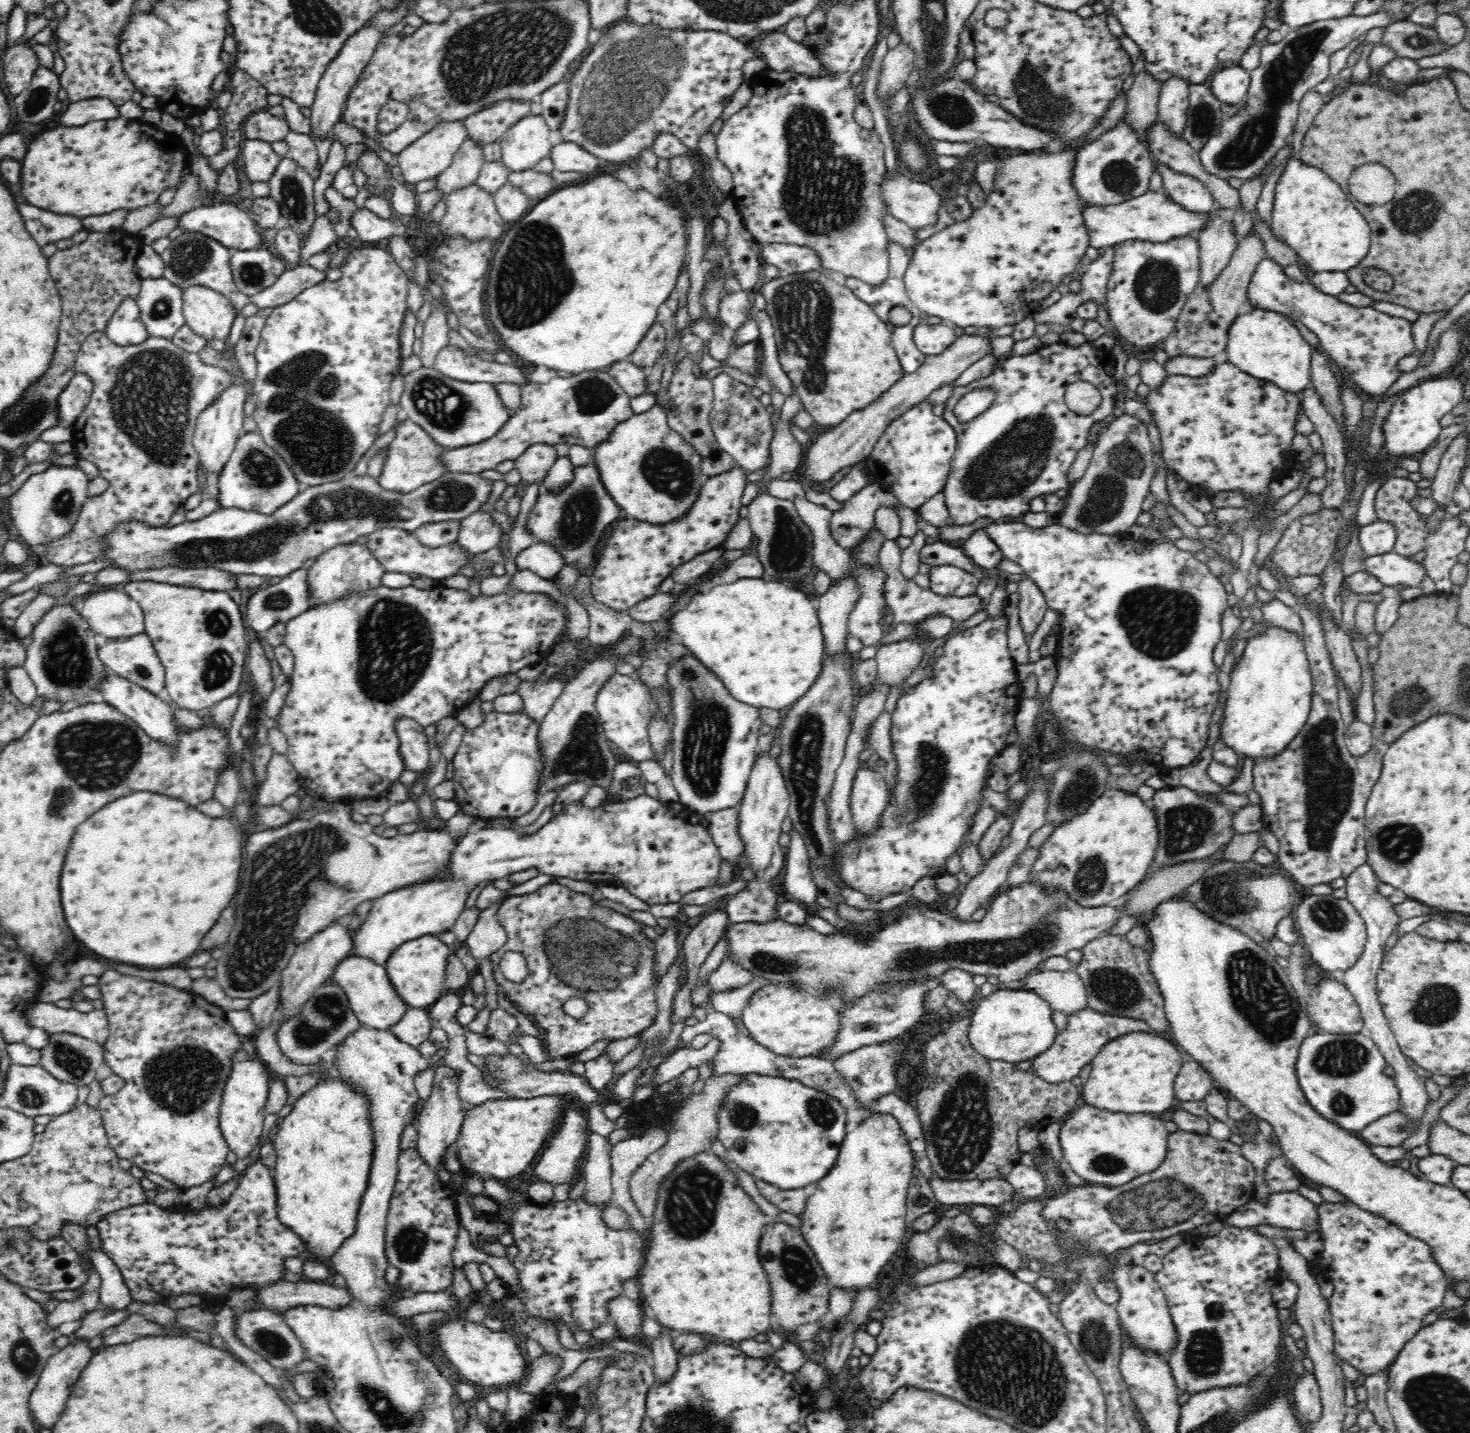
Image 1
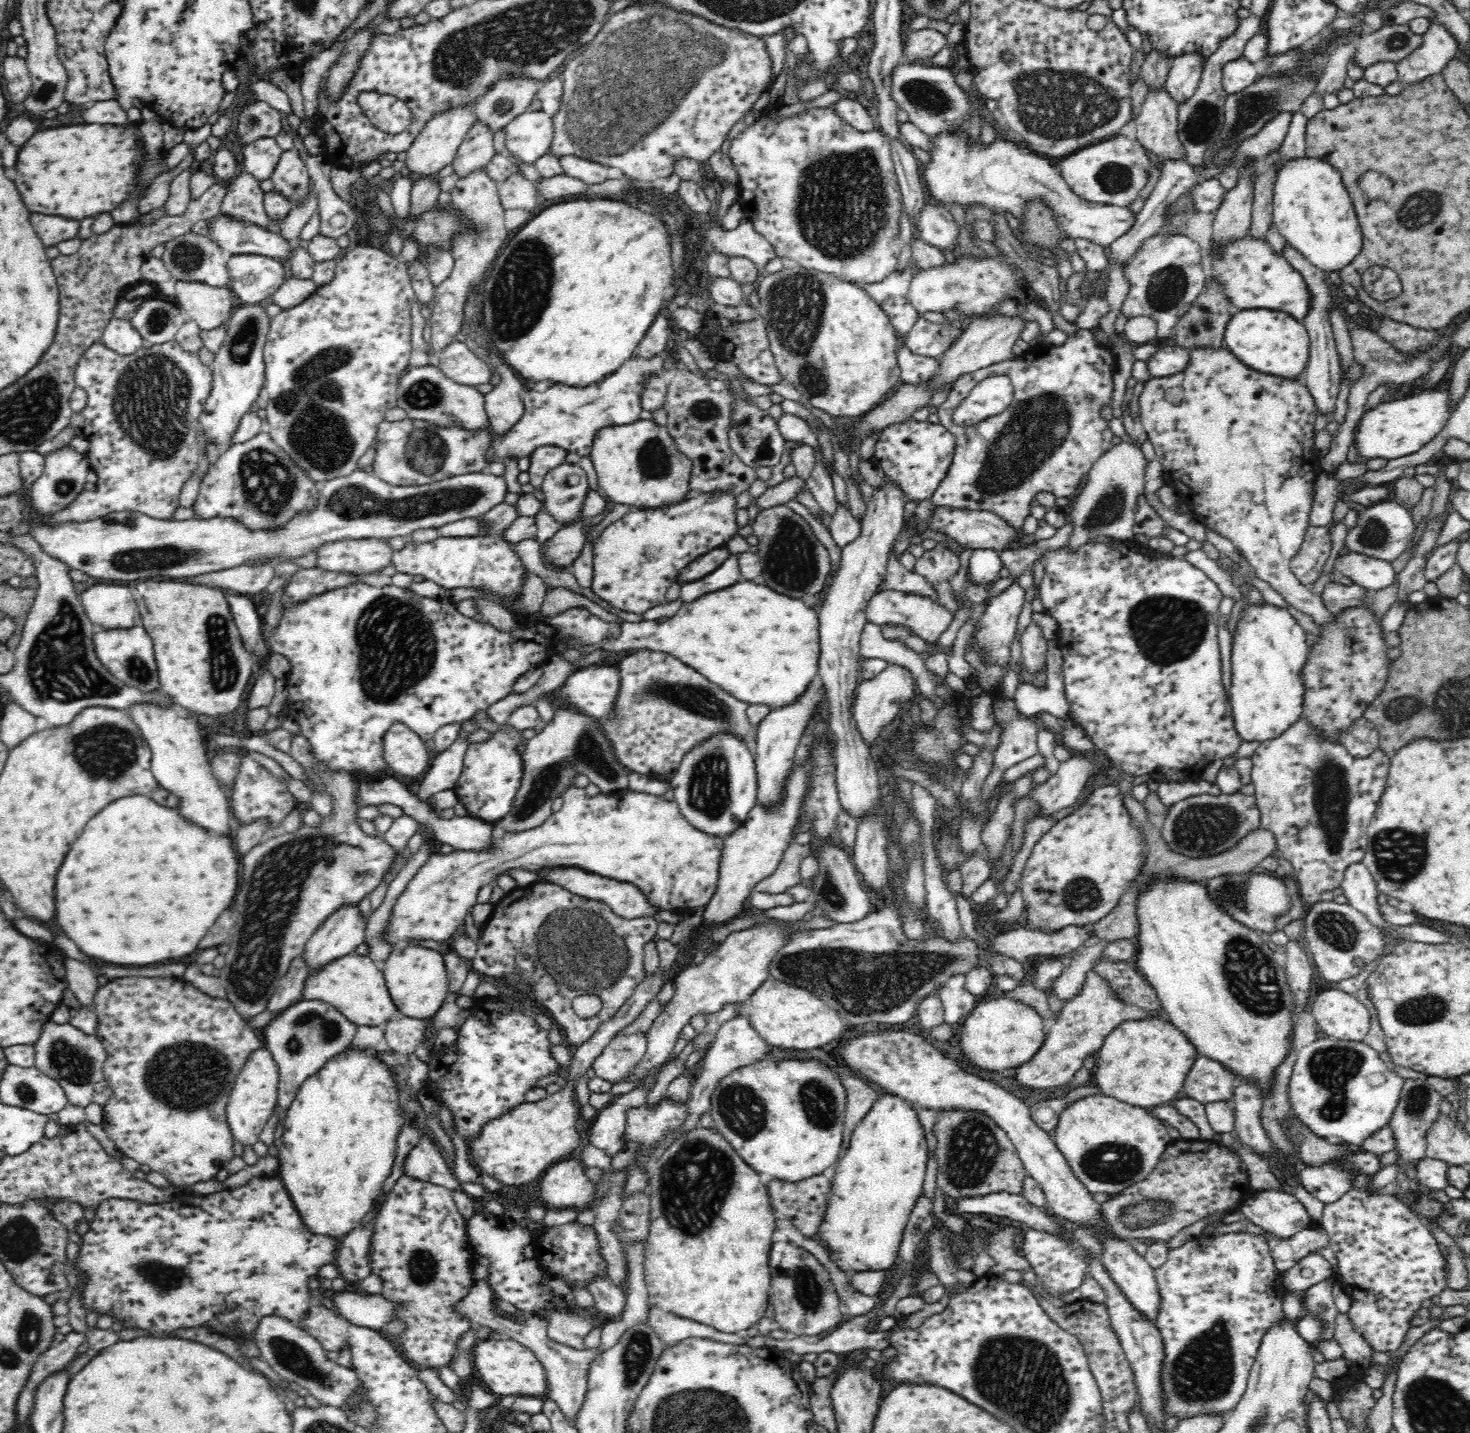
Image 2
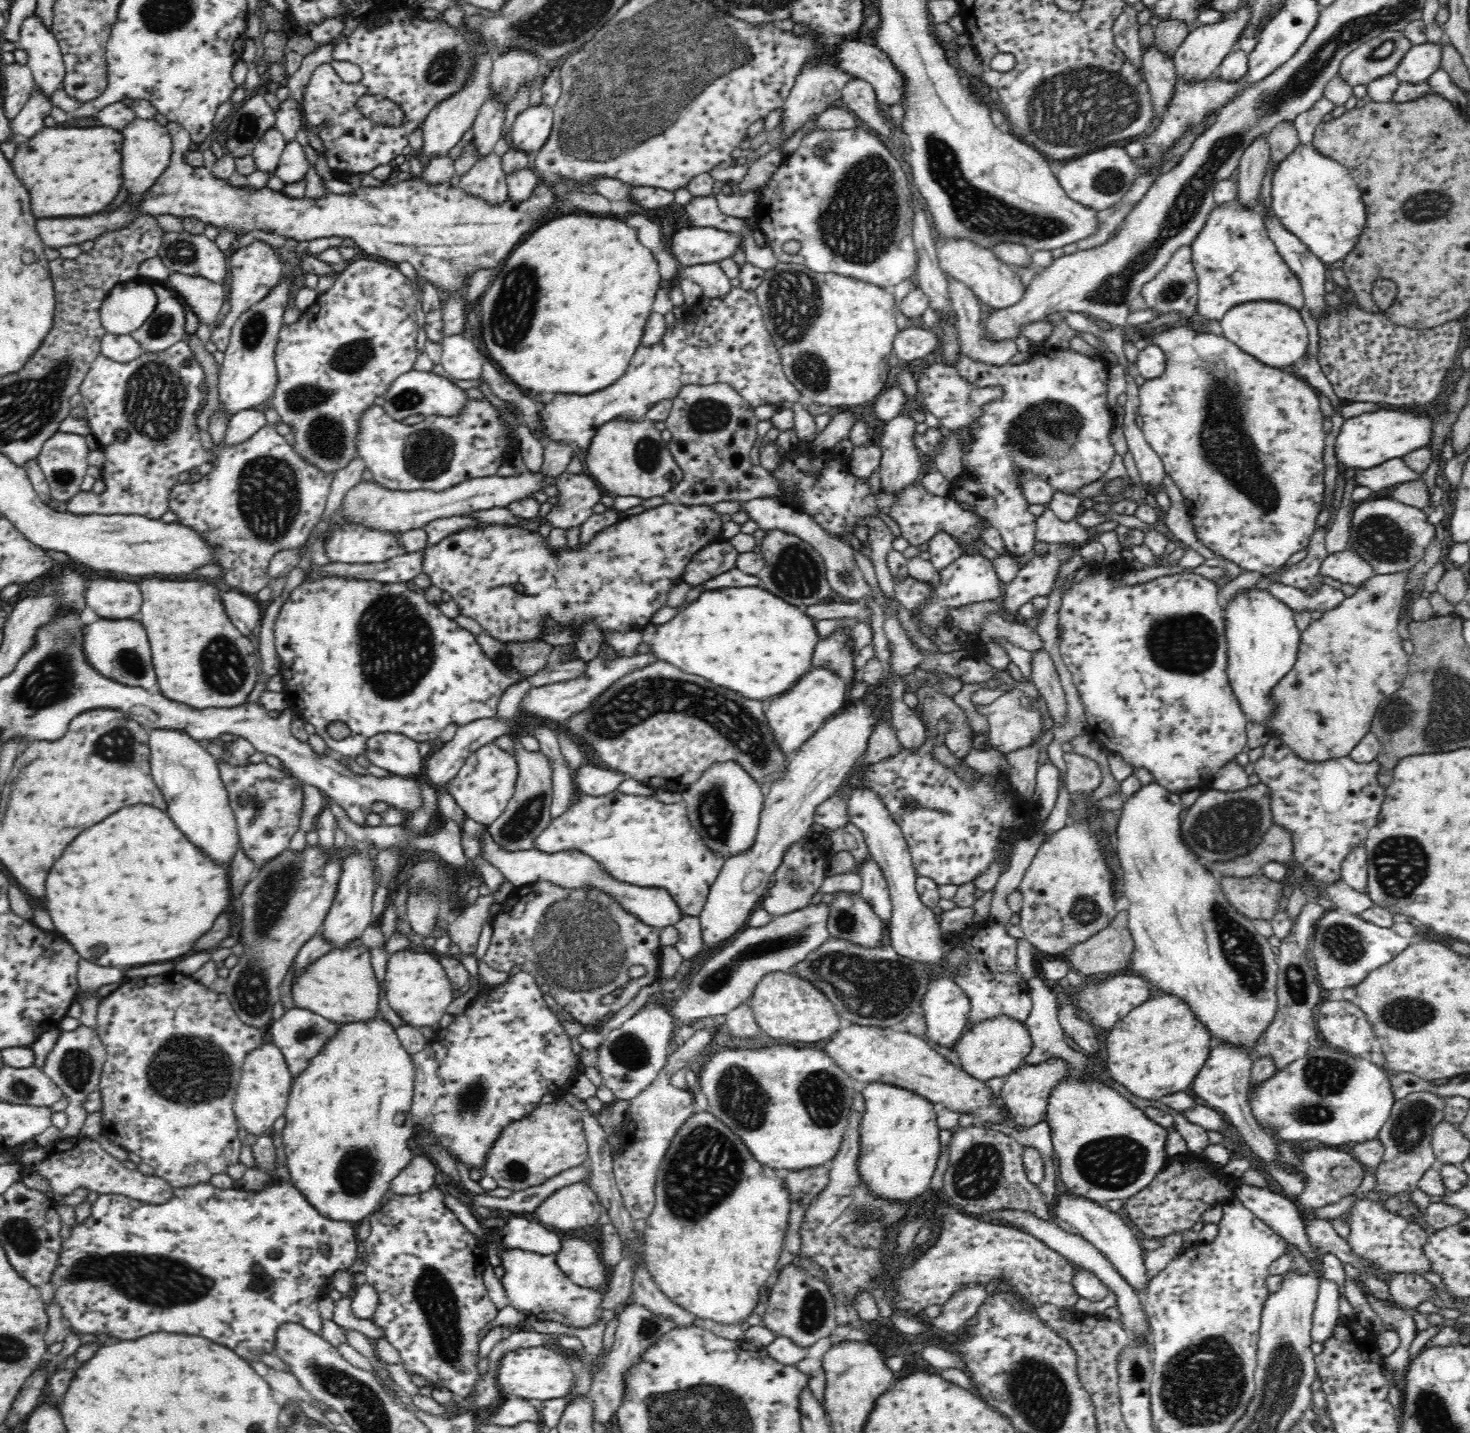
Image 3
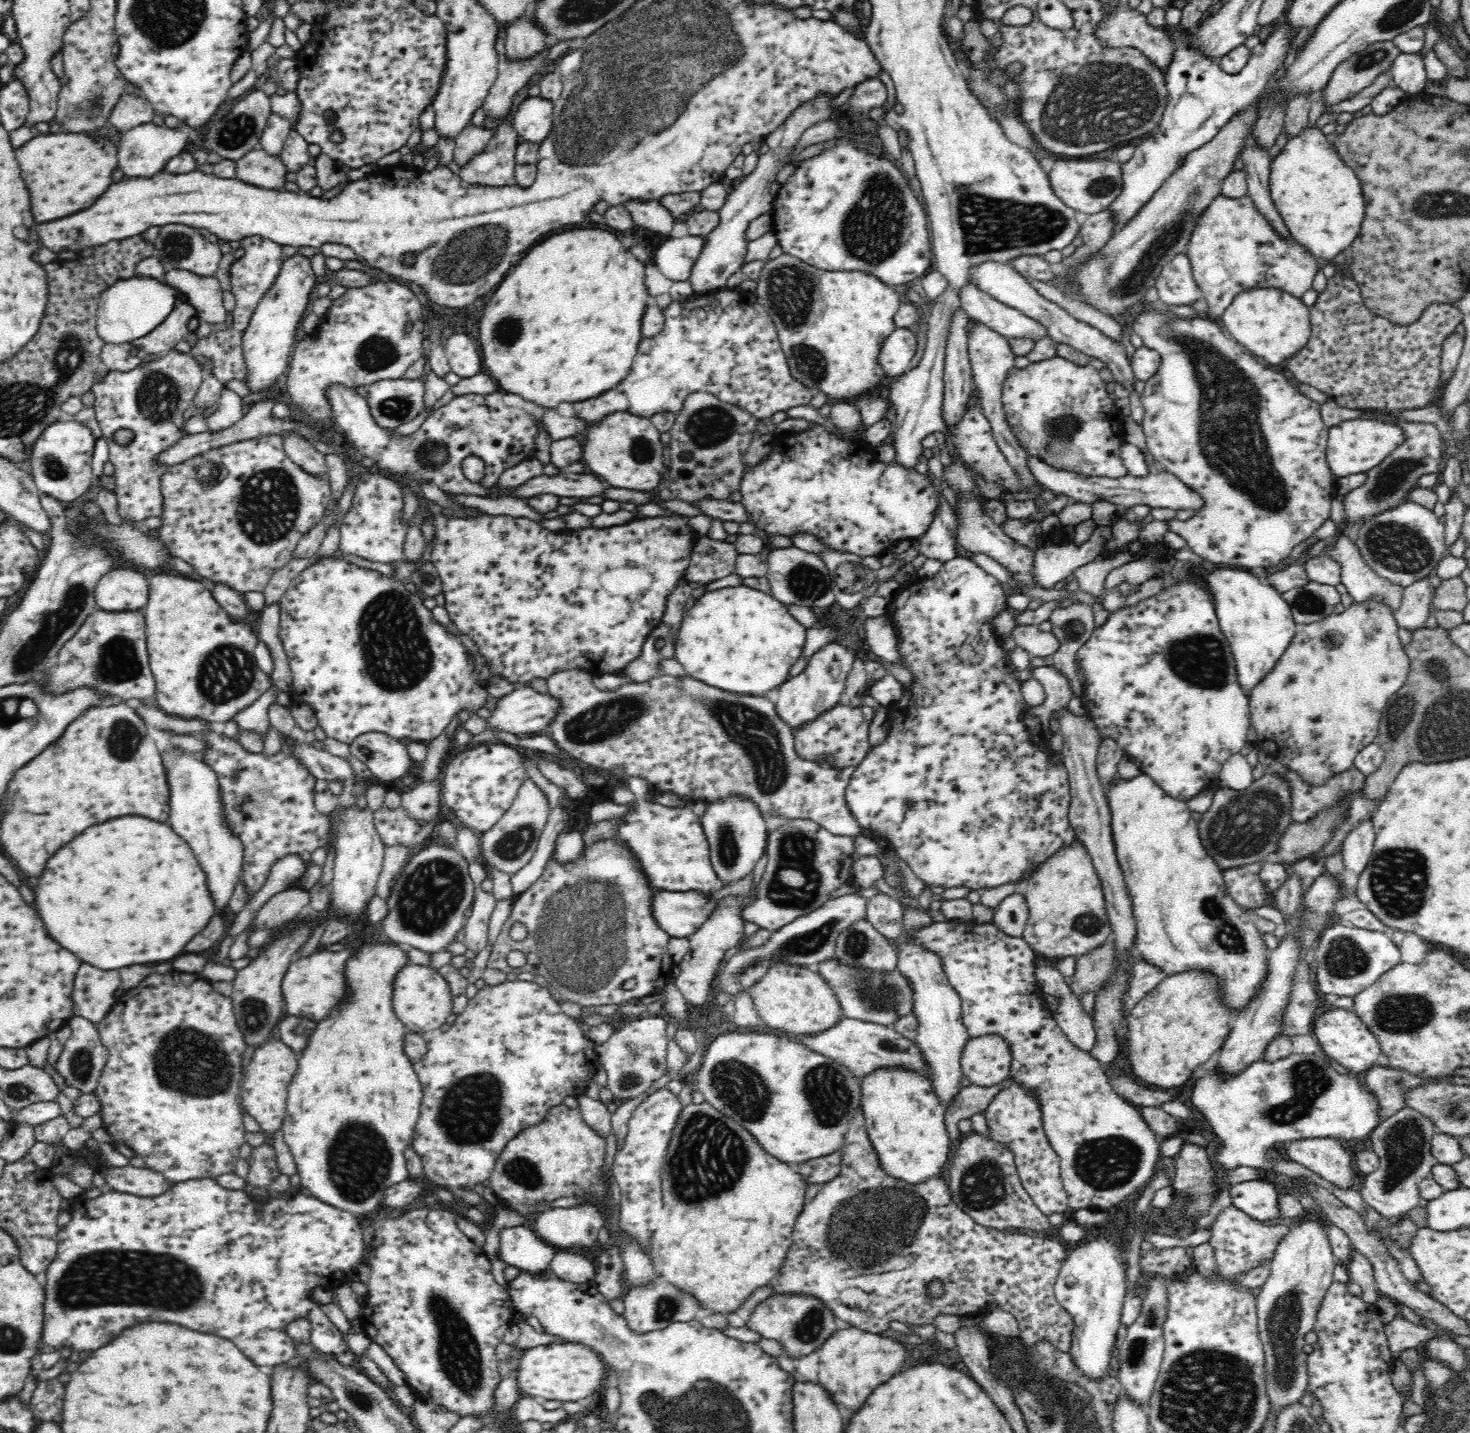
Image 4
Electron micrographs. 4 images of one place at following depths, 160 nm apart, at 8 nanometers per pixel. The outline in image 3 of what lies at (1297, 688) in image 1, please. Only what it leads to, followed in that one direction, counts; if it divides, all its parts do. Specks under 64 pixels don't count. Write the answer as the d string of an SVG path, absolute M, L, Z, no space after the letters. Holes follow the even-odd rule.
M1252 587L1230 601L1223 601L1227 638L1227 675L1233 695L1246 722L1268 727L1279 714L1272 690L1294 668L1301 632L1296 627L1296 612L1268 591Z

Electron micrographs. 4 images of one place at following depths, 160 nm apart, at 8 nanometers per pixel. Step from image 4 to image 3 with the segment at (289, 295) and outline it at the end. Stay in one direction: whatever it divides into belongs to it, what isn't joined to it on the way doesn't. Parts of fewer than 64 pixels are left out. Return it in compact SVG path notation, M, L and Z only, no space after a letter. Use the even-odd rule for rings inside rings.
M288 270L282 284L275 287L261 302L240 313L233 322L229 343L223 350L224 360L218 372L219 410L229 421L234 414L252 409L270 399L276 384L276 363L273 348L276 346L277 332L283 323L283 314L288 307L290 287L293 284L294 270Z

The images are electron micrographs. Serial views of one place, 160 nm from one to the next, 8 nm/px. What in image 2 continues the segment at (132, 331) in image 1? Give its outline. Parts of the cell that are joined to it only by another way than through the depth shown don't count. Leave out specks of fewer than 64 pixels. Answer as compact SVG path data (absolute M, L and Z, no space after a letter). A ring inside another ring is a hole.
M112 317L104 327L101 342L119 354L132 354L143 346L142 334L128 317Z

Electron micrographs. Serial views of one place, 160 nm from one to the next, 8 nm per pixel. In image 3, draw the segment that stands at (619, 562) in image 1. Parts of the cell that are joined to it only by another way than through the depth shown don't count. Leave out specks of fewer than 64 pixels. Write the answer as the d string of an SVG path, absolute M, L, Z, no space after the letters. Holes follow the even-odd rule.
M660 504L660 506L651 507L641 514L628 515L622 519L616 521L616 524L608 525L608 528L600 530L588 544L584 546L578 546L576 550L566 548L558 554L553 554L547 549L546 538L542 537L538 532L525 532L525 530L519 530L519 528L508 528L507 526L486 526L486 528L466 528L466 530L460 530L456 534L450 534L440 540L440 542L426 545L422 552L416 555L421 561L421 572L427 574L431 580L431 585L439 587L442 591L451 594L452 600L460 607L460 612L465 616L468 616L476 620L480 626L490 636L500 640L504 644L508 642L528 642L530 640L539 640L540 623L546 616L550 615L554 619L560 621L562 625L574 625L578 629L582 630L582 626L588 622L588 620L594 620L596 626L600 630L605 628L618 629L618 632L625 630L639 631L646 623L651 621L652 616L660 608L668 606L668 596L670 589L675 583L681 580L681 576L684 574L687 564L694 558L694 555L707 547L708 544L714 542L720 542L724 539L724 522L722 522L722 516L716 512L716 508L710 504L698 504L698 505L681 505L681 504Z

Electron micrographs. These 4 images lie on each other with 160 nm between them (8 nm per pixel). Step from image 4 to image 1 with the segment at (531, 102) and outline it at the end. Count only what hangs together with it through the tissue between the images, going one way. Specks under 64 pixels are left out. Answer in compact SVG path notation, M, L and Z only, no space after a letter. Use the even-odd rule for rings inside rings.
M528 115L519 120L500 138L503 166L509 172L533 169L542 158L549 156L553 147L550 132L542 115Z

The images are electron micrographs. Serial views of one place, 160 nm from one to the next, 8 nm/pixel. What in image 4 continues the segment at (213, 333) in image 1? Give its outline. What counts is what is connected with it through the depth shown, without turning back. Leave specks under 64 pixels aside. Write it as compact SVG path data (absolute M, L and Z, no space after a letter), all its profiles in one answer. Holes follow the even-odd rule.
M176 269L166 271L162 281L193 306L200 321L216 325L229 320L229 315L222 305L223 290L216 276L198 276Z

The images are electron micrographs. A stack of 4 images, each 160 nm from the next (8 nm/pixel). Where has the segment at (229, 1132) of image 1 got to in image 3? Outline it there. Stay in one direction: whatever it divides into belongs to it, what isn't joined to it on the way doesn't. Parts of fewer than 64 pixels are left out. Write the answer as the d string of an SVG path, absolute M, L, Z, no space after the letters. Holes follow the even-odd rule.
M274 1043L263 1044L251 1050L243 1062L241 1077L232 1101L237 1126L247 1134L259 1137L273 1129L275 1120L285 1112L292 1080L284 1056Z

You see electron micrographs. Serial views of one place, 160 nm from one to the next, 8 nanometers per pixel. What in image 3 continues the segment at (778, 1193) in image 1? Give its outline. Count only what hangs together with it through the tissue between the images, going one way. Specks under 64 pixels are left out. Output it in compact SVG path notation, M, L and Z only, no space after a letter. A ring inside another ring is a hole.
M826 1166L804 1168L800 1172L785 1171L781 1174L782 1185L790 1194L790 1203L800 1204L804 1210L810 1209L814 1198L820 1195L829 1184L829 1172Z

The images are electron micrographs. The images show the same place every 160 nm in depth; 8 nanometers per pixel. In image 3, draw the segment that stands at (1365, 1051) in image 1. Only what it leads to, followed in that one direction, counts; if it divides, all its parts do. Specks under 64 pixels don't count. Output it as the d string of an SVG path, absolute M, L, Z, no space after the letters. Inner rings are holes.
M1320 1043L1318 1047L1308 1048L1300 1060L1275 1072L1266 1084L1248 1094L1248 1101L1258 1123L1266 1130L1278 1131L1288 1141L1318 1140L1324 1146L1338 1148L1338 1145L1348 1142L1360 1144L1376 1139L1397 1100L1388 1071L1382 1070L1378 1063L1364 1058L1364 1053L1350 1053Z

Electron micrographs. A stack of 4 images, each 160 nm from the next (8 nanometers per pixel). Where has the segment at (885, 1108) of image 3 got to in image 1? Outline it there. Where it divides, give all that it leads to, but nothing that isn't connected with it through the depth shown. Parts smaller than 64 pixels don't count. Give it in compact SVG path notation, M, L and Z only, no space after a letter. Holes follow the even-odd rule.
M873 1113L860 1126L846 1133L838 1158L832 1170L811 1187L800 1214L800 1232L816 1256L827 1286L830 1289L858 1292L874 1282L891 1257L903 1247L903 1238L909 1233L906 1224L906 1194L912 1174L912 1161L908 1138L898 1121L890 1113Z

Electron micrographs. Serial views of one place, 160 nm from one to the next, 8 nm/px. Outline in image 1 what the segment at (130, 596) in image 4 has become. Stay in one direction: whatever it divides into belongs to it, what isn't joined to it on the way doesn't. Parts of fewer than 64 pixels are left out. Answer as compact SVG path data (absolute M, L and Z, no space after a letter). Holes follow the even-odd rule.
M109 588L87 596L77 612L92 634L128 639L144 632L144 613L140 608L124 591Z

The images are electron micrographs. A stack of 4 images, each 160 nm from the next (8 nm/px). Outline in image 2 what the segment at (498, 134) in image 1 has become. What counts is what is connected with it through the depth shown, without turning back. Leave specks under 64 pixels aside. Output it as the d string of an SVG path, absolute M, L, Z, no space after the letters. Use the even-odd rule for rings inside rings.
M506 78L486 92L473 106L473 116L492 134L529 110L538 86L528 78Z

